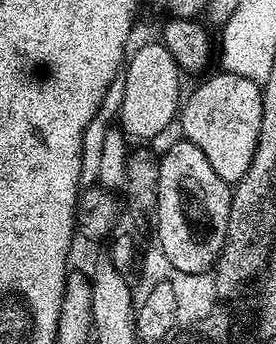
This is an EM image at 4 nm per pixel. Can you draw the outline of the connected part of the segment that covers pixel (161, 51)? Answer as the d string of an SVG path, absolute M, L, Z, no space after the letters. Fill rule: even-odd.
M149 42L132 51L125 66L123 77L123 98L121 100L121 121L119 126L132 139L155 138L171 124L174 125L181 109L181 69L171 52L161 42Z

